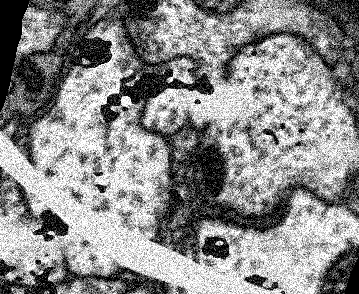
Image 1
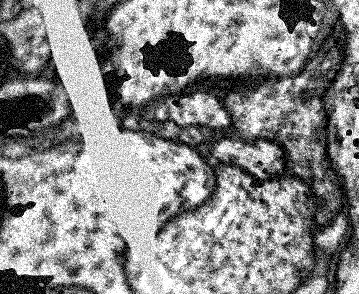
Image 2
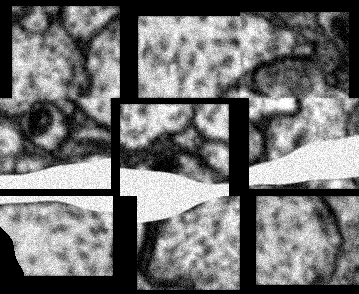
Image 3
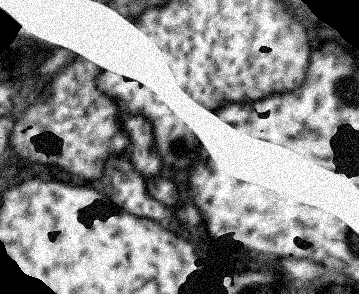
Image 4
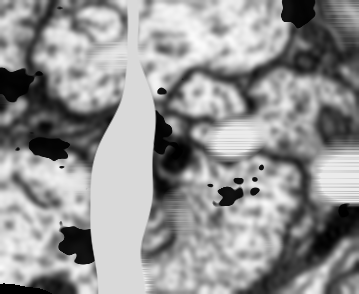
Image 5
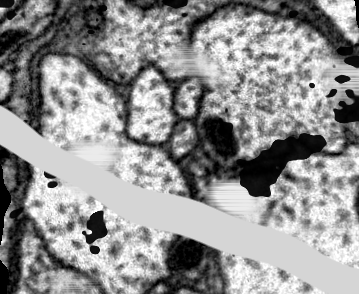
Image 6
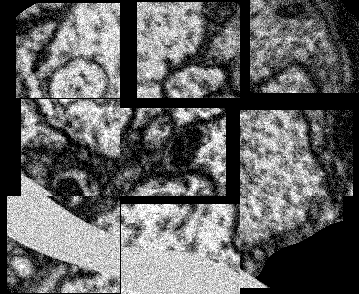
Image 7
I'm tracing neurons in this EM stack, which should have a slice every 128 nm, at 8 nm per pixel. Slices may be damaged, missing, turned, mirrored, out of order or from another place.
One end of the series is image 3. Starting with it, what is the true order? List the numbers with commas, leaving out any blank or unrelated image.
3, 1, 6, 5, 7, 4, 2

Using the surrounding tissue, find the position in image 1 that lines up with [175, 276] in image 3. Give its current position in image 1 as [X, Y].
[285, 210]

